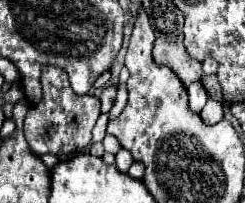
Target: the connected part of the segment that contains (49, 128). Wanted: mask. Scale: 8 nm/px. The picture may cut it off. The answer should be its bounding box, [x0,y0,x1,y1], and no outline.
[23,65,117,155]

